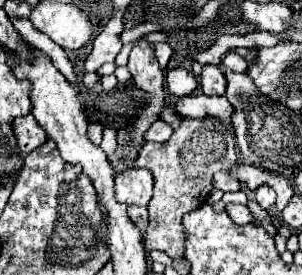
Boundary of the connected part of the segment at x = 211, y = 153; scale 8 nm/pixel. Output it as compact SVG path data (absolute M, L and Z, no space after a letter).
M184 119L180 127L172 133L166 147L160 143L146 141L134 159L136 167L146 167L154 175L154 195L148 203L148 229L144 233L144 247L148 251L166 251L172 259L184 257L186 231L182 227L182 217L196 207L200 207L212 189L212 173L226 171L238 163L236 141L230 125L216 119Z

